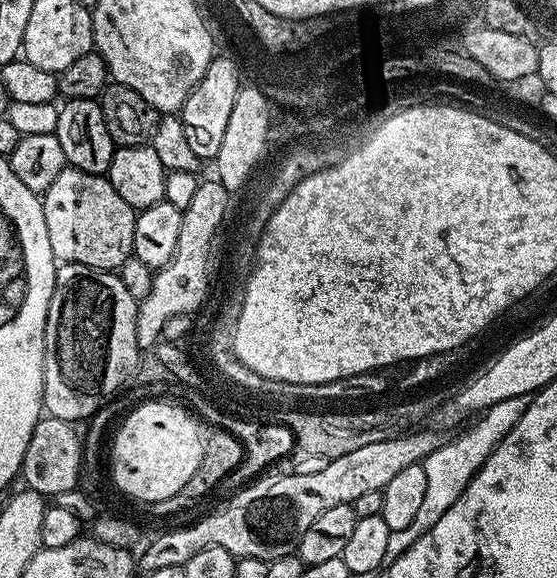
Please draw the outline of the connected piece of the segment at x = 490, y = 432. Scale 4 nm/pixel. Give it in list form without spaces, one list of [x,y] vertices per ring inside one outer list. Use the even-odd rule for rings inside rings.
[[[527,395],[506,397],[506,401],[498,401],[498,405],[488,408],[477,418],[480,420],[469,431],[462,432],[457,439],[452,439],[449,443],[448,440],[441,442],[434,453],[424,458],[426,497],[422,500],[422,506],[418,509],[414,521],[410,521],[406,529],[398,529],[390,533],[390,541],[386,544],[386,560],[394,560],[402,553],[406,553],[406,549],[410,549],[410,545],[414,545],[418,537],[430,531],[438,521],[438,517],[442,517],[442,513],[446,513],[446,509],[450,509],[450,505],[454,505],[454,501],[462,497],[466,485],[470,485],[470,481],[476,476],[476,471],[482,469],[486,457],[490,457],[490,453],[499,445],[502,437],[506,437],[506,433],[510,433],[510,429],[518,425],[518,417],[526,413],[529,402]]]

